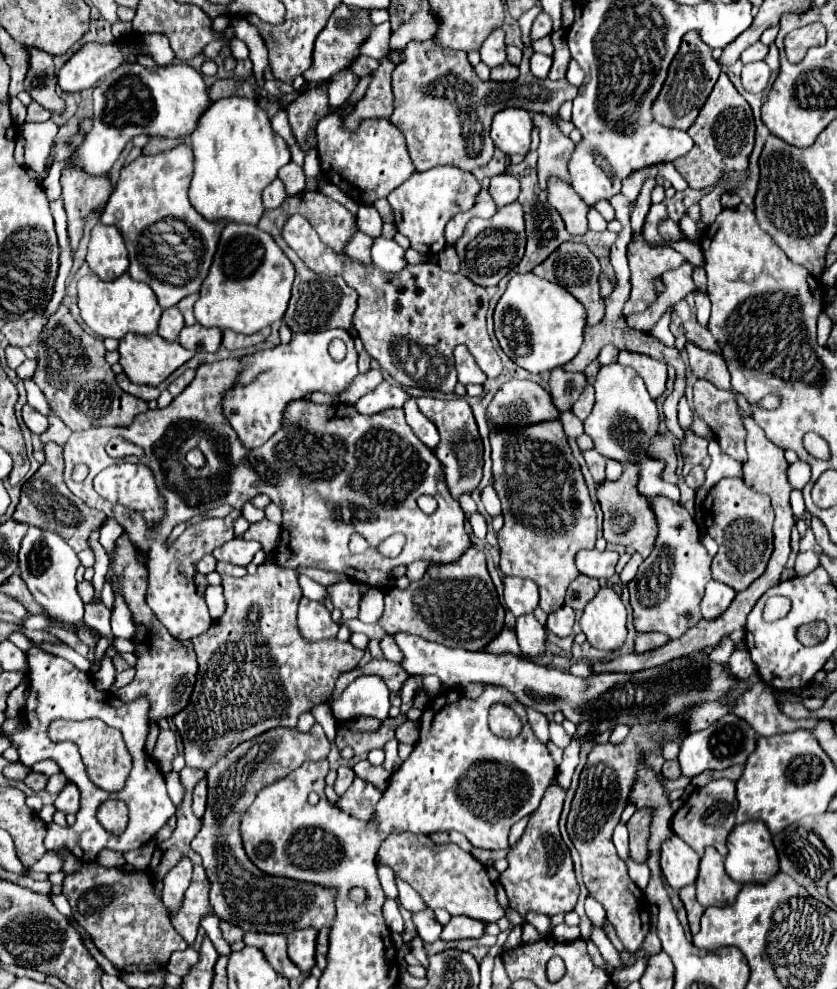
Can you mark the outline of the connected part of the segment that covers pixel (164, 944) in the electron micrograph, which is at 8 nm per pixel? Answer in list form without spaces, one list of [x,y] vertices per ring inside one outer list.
[[[92,862],[84,864],[80,872],[66,876],[62,892],[72,906],[72,916],[120,972],[150,972],[164,968],[172,952],[188,948],[184,938],[172,928],[168,910],[144,872],[126,874],[120,868],[104,868]]]

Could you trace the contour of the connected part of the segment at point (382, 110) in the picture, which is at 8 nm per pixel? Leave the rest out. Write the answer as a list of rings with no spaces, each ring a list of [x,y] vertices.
[[[390,58],[380,60],[380,68],[372,74],[372,82],[366,90],[366,96],[356,104],[354,112],[344,120],[348,130],[356,130],[360,120],[366,118],[390,118],[392,114],[392,88],[390,88],[390,78],[392,78],[394,64]]]

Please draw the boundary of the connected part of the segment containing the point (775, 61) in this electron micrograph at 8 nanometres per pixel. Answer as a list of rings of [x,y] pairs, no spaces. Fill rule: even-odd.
[[[774,43],[769,45],[769,52],[764,59],[772,72],[779,72],[780,69],[780,55],[779,50]]]

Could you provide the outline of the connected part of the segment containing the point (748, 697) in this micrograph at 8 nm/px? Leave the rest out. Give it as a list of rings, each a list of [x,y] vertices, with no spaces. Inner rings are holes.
[[[756,682],[750,690],[746,690],[738,702],[732,706],[730,714],[736,714],[740,718],[744,718],[752,730],[756,730],[758,736],[772,736],[772,734],[780,734],[780,732],[792,732],[798,728],[806,728],[812,730],[812,726],[816,726],[816,722],[820,722],[820,718],[788,718],[774,694],[772,688],[766,686],[764,682]]]

